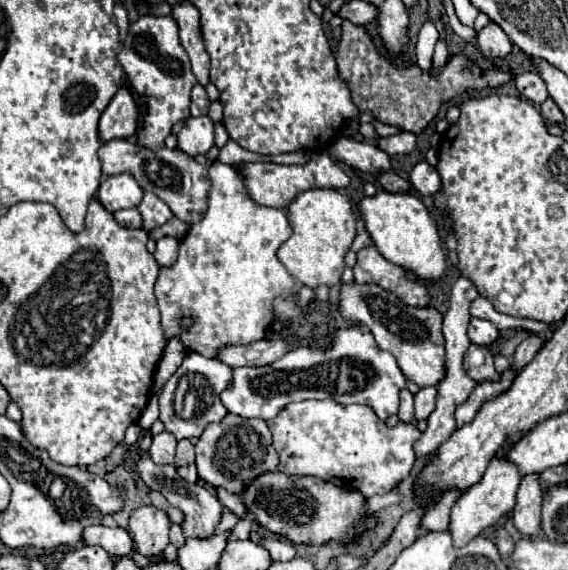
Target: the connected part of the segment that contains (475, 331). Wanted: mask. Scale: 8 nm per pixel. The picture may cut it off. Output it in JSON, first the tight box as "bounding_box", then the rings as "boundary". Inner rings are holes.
{"bounding_box":[467,318,499,346],"boundary":[[[471,318],[469,322],[469,330],[467,336],[473,344],[477,346],[489,346],[495,342],[499,330],[489,322],[489,320],[481,320],[481,318]]]}

